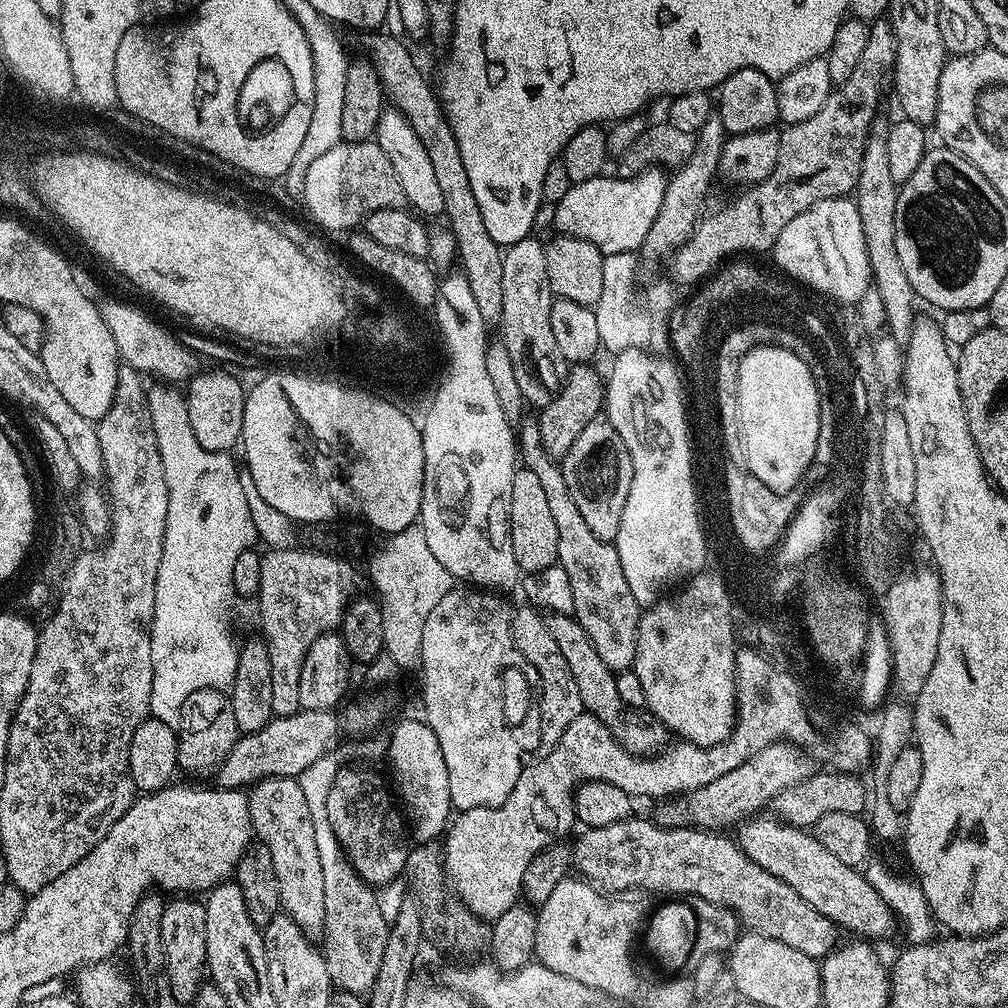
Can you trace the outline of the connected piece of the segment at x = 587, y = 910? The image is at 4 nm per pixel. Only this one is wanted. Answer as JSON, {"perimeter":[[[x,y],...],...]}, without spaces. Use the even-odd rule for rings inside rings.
{"perimeter":[[[583,878],[572,879],[558,882],[550,898],[539,905],[534,934],[535,959],[554,970],[554,974],[566,974],[566,978],[574,978],[574,982],[582,982],[582,986],[590,986],[605,997],[628,996],[636,988],[632,943],[635,940],[637,943],[642,916],[640,920],[639,910],[628,898],[605,894]]]}

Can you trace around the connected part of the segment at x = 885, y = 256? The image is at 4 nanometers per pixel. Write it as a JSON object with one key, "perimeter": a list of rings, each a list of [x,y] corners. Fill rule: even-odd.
{"perimeter":[[[881,122],[873,123],[868,133],[866,150],[862,154],[860,177],[854,189],[854,199],[862,218],[862,232],[866,238],[868,251],[868,271],[874,281],[875,291],[882,298],[882,306],[887,320],[887,328],[897,342],[904,346],[911,338],[911,330],[918,317],[915,304],[918,304],[916,291],[910,286],[910,278],[906,278],[906,270],[898,259],[898,245],[894,243],[894,214],[898,202],[898,186],[890,174],[888,148],[889,125]]]}

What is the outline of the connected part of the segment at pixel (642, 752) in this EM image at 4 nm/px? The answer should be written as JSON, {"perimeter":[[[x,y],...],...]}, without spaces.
{"perimeter":[[[552,614],[547,617],[547,621],[550,634],[554,634],[554,642],[558,642],[558,650],[562,650],[570,666],[570,674],[574,674],[574,683],[578,685],[578,694],[582,694],[585,713],[597,716],[627,752],[636,756],[654,756],[663,752],[670,743],[667,725],[648,710],[631,708],[622,702],[622,698],[618,698],[616,673],[608,669],[606,662],[602,662],[598,650],[594,650],[594,642],[590,642],[590,634],[582,630],[575,615]]]}

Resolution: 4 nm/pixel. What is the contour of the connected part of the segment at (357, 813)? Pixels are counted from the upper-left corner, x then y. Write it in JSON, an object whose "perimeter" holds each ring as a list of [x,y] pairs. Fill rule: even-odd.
{"perimeter":[[[341,767],[338,778],[334,778],[334,786],[330,786],[330,798],[326,798],[328,821],[346,859],[361,879],[371,886],[388,884],[403,873],[408,857],[410,841],[405,817],[386,780],[384,785],[383,778],[368,768],[348,767]]]}

